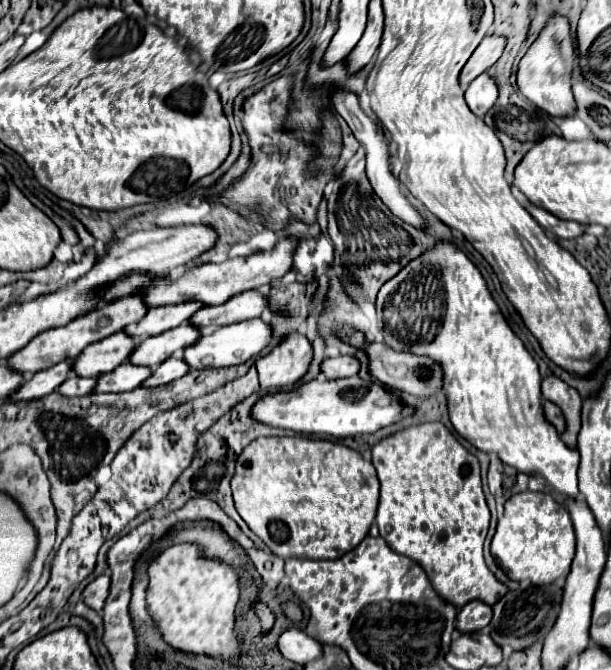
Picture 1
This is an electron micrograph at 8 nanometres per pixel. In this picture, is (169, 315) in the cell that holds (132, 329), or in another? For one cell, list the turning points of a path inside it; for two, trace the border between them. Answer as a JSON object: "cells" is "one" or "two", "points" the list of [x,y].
{"cells":"one","points":[[134,331],[161,324]]}

